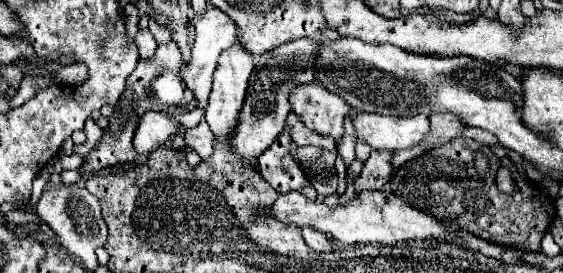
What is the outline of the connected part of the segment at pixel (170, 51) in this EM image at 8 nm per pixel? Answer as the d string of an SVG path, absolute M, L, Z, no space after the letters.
M169 42L169 44L159 44L157 52L151 56L151 58L145 58L145 60L139 60L137 68L131 72L131 76L127 78L127 86L125 86L125 92L119 96L119 102L115 104L115 112L113 116L109 118L109 130L105 130L105 136L101 140L101 146L95 148L91 154L87 154L87 162L83 164L83 170L85 172L91 172L91 170L101 170L101 168L107 168L107 166L115 166L115 164L125 164L125 162L133 162L137 158L137 152L133 148L133 136L135 136L135 130L137 130L137 124L139 124L139 118L141 114L149 112L151 108L155 108L155 92L153 92L153 80L163 74L165 70L171 70L171 72L177 72L181 74L181 64L183 64L183 58L181 58L181 52L177 48L175 42Z

